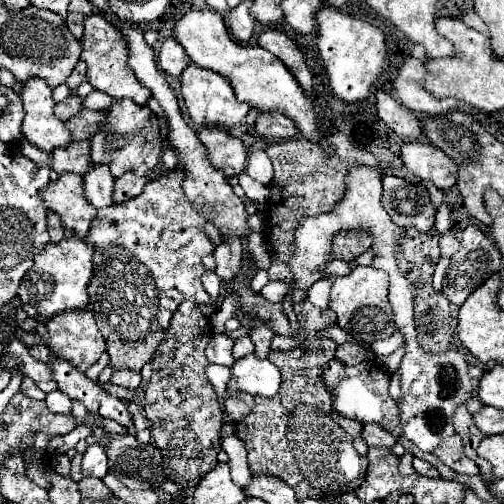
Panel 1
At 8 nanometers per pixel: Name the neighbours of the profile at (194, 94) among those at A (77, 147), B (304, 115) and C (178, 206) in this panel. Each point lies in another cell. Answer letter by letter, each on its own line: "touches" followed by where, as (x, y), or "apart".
A: apart
B: touches (224, 78)
C: apart

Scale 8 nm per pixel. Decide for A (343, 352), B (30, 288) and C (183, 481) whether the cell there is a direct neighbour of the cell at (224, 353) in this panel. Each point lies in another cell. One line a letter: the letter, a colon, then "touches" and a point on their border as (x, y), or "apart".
A: apart
B: apart
C: touches (205, 348)

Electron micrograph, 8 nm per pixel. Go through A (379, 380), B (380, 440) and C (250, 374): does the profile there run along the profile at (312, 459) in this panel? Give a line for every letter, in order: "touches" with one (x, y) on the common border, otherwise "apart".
A: touches (331, 396)
B: touches (362, 437)
C: touches (280, 381)

